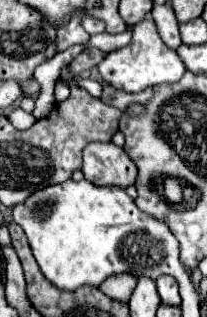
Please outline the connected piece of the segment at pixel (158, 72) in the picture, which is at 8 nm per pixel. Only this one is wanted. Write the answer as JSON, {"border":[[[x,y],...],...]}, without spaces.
{"border":[[[144,19],[142,23],[136,23],[130,45],[108,53],[100,63],[100,75],[104,77],[104,81],[126,93],[138,93],[146,87],[178,81],[184,75],[184,71],[186,71],[186,67],[184,67],[182,59],[178,57],[178,53],[174,49],[170,49],[160,39],[152,19]]]}

